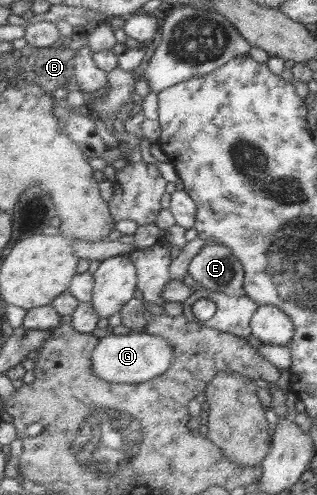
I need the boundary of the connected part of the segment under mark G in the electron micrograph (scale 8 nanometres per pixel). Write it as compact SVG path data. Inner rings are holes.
M112 332L104 336L94 353L94 371L106 385L129 386L150 381L172 364L173 346L166 338L145 333Z

